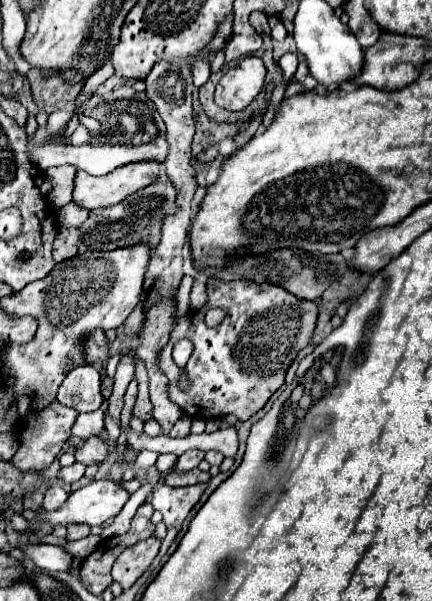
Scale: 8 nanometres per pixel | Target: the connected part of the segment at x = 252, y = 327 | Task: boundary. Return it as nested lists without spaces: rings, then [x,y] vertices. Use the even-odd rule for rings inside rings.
[[[217,278],[207,280],[207,304],[199,310],[187,312],[177,320],[167,346],[159,354],[159,370],[169,380],[169,398],[191,418],[217,418],[235,414],[237,420],[251,418],[273,392],[283,384],[287,366],[303,350],[313,334],[317,320],[317,302],[301,300],[281,286],[255,284],[249,280],[223,282]],[[209,308],[225,310],[219,326],[207,328],[203,324]],[[179,338],[189,338],[195,346],[187,366],[181,370],[173,358],[171,348]],[[185,372],[191,380],[189,390],[179,390],[179,374]]]

